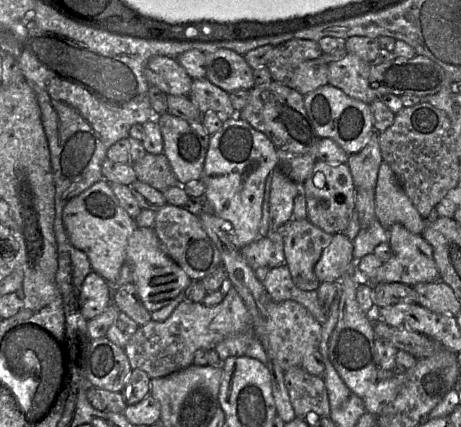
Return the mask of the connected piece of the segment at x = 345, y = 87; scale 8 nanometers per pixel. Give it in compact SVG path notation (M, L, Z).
M347 54L329 64L328 84L361 102L371 104L378 95L371 87L369 73L371 64L353 54Z

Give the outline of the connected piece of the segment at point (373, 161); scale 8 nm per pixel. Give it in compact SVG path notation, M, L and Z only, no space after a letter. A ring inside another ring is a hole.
M373 130L365 146L358 153L349 155L347 164L357 189L375 191L379 167L383 162L379 134Z

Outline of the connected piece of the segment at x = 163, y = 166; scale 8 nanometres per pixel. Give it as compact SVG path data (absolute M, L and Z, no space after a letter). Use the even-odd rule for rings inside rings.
M163 153L146 155L133 163L137 180L162 192L171 186L179 185L173 170Z

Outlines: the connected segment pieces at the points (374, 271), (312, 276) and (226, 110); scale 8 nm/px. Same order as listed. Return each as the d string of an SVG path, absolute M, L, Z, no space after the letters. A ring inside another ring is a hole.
M395 223L389 229L391 258L380 268L368 268L368 262L358 262L358 273L373 286L378 283L403 283L414 287L420 283L431 283L440 280L440 273L433 256L433 248L422 235L415 235L402 224Z
M308 219L294 220L284 225L284 255L294 284L304 291L318 289L320 281L314 272L323 250L334 234L328 234Z
M205 77L192 81L188 98L201 114L208 111L213 111L222 117L234 117L237 114L232 107L229 93L215 86Z

